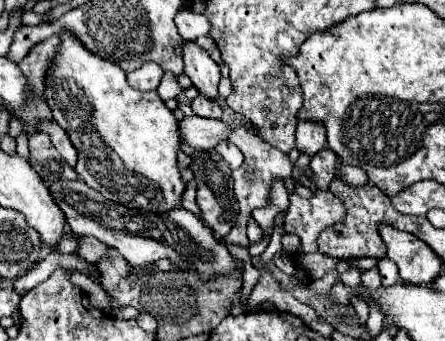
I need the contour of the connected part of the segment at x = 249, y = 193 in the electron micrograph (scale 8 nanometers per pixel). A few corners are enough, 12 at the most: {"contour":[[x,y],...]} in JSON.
{"contour":[[236,126],[230,142],[244,162],[232,170],[240,216],[228,244],[248,248],[246,222],[268,206],[274,180],[292,176],[286,154]]}

